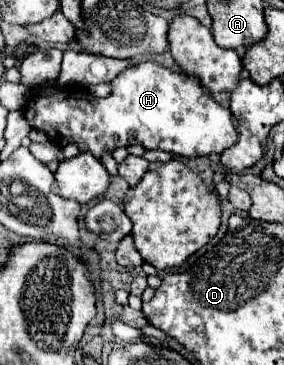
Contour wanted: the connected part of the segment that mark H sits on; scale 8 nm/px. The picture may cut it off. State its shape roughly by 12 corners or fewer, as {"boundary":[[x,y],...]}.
{"boundary":[[123,70],[107,98],[27,104],[55,146],[101,158],[141,144],[189,158],[237,142],[195,76]]}

